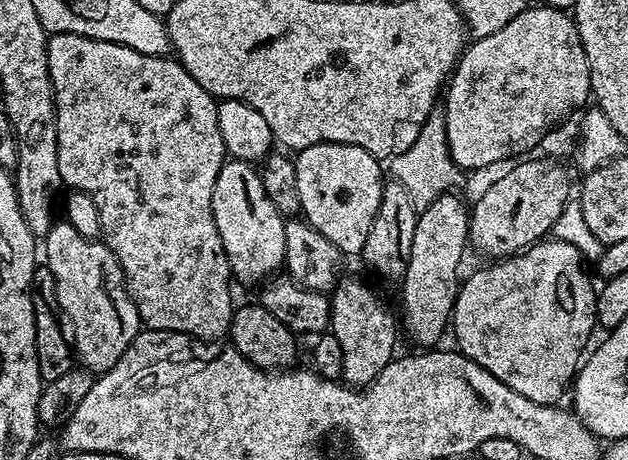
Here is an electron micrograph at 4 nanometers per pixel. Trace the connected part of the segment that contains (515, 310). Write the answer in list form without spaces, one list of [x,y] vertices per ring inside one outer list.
[[[546,238],[532,244],[523,252],[518,252],[500,262],[490,264],[493,264],[490,268],[481,268],[478,272],[473,272],[466,280],[464,277],[463,283],[457,289],[457,300],[453,303],[451,317],[451,336],[453,332],[454,338],[457,339],[456,351],[462,352],[467,358],[471,358],[479,366],[483,366],[483,370],[495,374],[495,378],[499,378],[499,382],[511,386],[511,390],[523,394],[523,398],[531,398],[531,402],[539,402],[540,404],[557,404],[560,401],[560,396],[564,392],[566,395],[567,389],[572,385],[578,367],[582,363],[583,353],[590,347],[589,335],[592,334],[593,328],[595,329],[597,324],[597,292],[595,284],[593,288],[588,274],[585,273],[584,266],[586,267],[586,265],[583,263],[582,254],[575,246],[571,246],[567,242]]]

